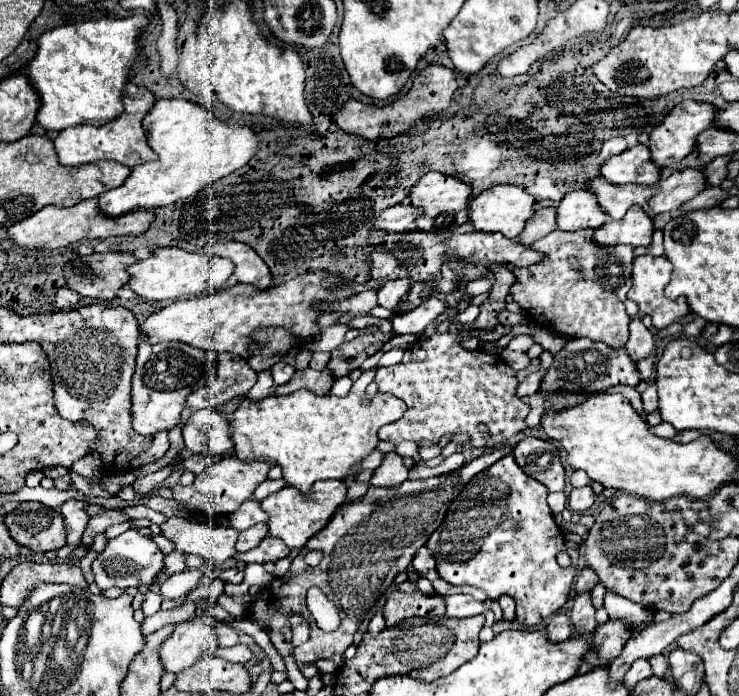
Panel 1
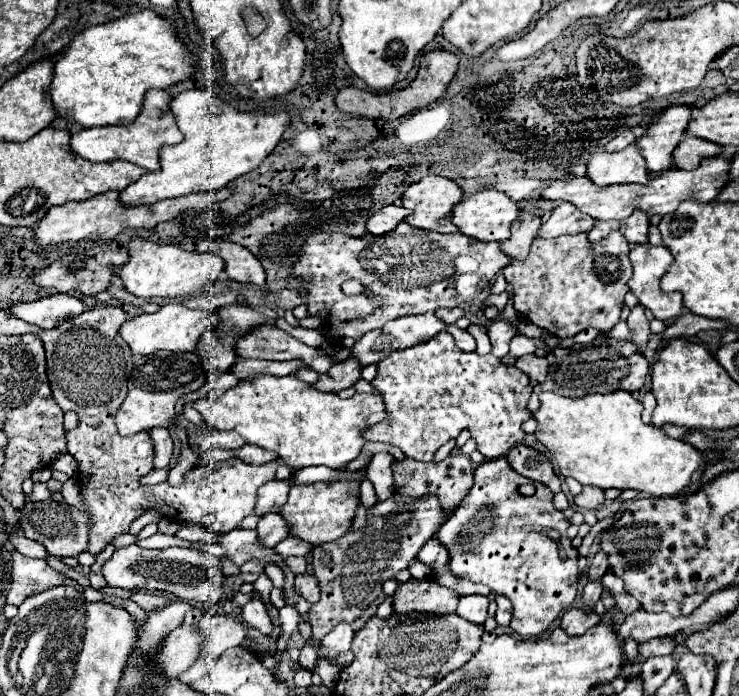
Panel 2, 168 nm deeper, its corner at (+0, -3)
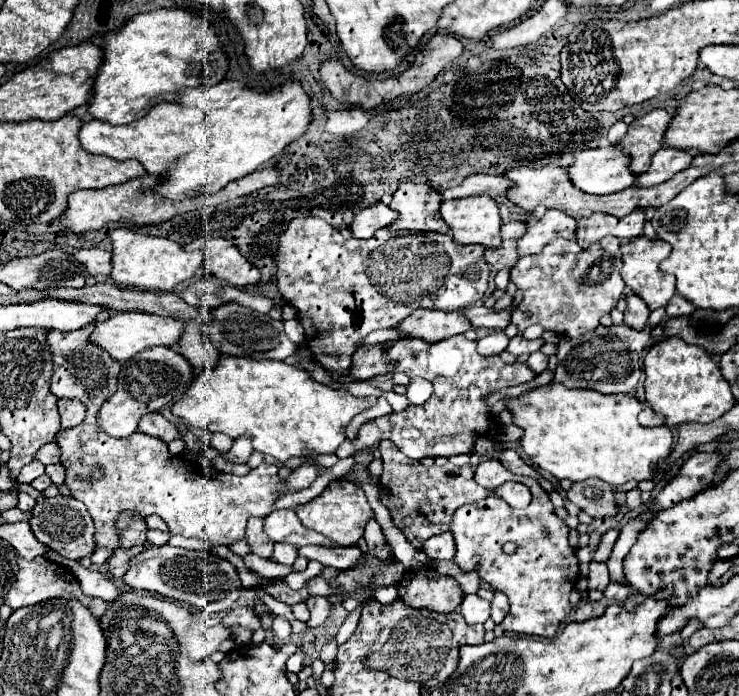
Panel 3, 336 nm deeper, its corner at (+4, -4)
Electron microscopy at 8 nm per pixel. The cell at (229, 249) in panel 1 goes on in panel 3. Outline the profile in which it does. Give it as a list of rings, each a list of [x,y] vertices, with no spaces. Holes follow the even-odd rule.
[[[223,237],[205,239],[205,267],[211,275],[231,283],[233,287],[245,287],[259,283],[259,271],[251,265],[239,249]]]

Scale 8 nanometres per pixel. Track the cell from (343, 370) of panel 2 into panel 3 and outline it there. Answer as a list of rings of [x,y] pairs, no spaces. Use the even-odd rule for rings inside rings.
[[[365,345],[355,351],[355,357],[351,359],[351,369],[345,373],[345,377],[367,381],[375,375],[383,375],[391,371],[393,363],[385,357],[385,351],[381,345]]]

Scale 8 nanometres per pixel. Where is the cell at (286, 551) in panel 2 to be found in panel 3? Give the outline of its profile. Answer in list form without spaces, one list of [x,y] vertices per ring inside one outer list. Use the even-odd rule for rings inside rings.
[[[307,545],[299,547],[297,553],[305,559],[315,559],[327,567],[335,569],[347,569],[353,567],[361,555],[361,549],[357,545],[353,547],[321,547],[321,545]]]

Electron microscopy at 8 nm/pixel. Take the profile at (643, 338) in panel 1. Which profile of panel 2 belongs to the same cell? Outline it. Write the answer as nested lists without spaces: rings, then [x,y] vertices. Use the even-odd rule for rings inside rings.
[[[637,304],[637,306],[631,310],[631,314],[629,314],[629,318],[627,318],[627,326],[629,326],[629,330],[633,332],[631,342],[637,344],[639,348],[643,348],[643,346],[647,344],[647,340],[649,340],[651,330],[649,330],[649,320],[645,318],[645,308],[643,308],[641,304]]]

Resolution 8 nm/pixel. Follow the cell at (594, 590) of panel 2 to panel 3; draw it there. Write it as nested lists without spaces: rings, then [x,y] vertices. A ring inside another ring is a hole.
[[[591,561],[591,571],[587,575],[587,589],[589,591],[605,591],[605,587],[609,585],[609,573],[607,573],[607,565],[605,563],[597,563]]]

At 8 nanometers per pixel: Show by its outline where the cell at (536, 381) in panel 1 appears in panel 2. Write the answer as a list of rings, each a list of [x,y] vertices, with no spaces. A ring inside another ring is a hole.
[[[523,356],[517,360],[515,364],[517,368],[521,368],[525,374],[531,376],[531,380],[535,382],[543,382],[547,378],[547,368],[549,368],[549,362],[541,356]]]

